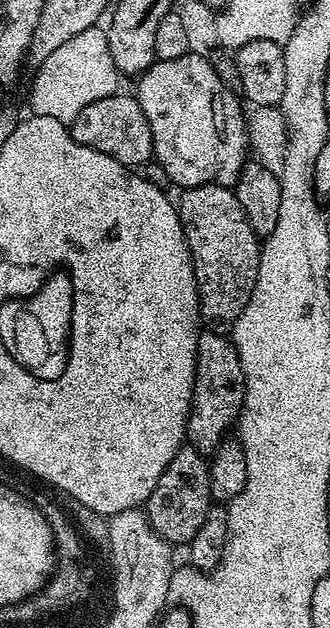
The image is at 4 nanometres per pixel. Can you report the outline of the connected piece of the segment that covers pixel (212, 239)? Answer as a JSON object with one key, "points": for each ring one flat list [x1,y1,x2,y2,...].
{"points":[[209,182,205,186,188,187,182,194,185,195,176,208,193,261,200,317,204,321,206,318,209,324,232,324,243,308,247,308,247,300,251,300,261,259,261,242,230,187]]}

